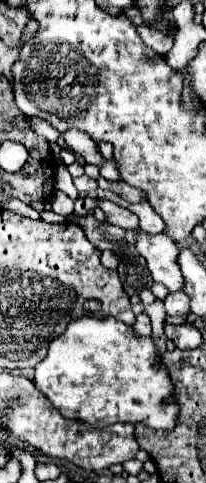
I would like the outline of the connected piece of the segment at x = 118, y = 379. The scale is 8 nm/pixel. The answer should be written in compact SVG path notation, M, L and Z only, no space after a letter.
M80 317L70 321L66 331L50 343L46 359L36 367L34 383L64 417L86 421L100 429L114 423L144 423L156 431L172 431L180 413L178 403L170 401L174 387L152 337L136 335L130 325L114 317Z

